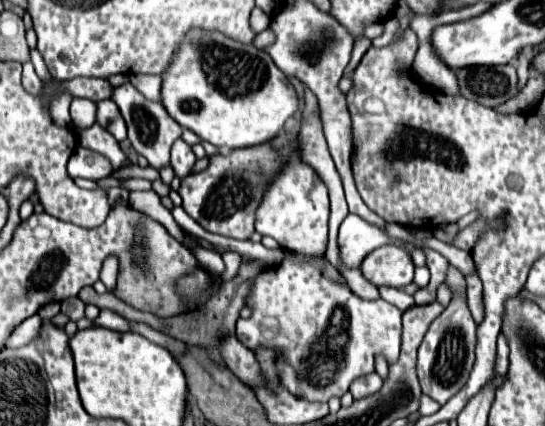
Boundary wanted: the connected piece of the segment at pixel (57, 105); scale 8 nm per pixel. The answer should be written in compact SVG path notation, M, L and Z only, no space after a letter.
M60 93L58 97L54 97L52 101L52 119L60 125L66 125L66 127L74 127L72 125L72 119L70 119L70 113L68 113L68 107L70 107L70 101L72 97L66 95L66 93Z

